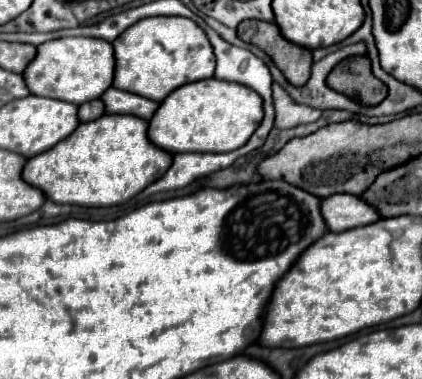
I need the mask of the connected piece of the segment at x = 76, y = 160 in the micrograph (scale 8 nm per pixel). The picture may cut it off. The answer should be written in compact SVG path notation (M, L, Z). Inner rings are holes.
M103 114L93 122L77 126L69 138L51 150L27 160L23 178L57 204L115 206L131 200L145 186L153 184L171 164L173 154L153 146L143 118L131 114Z

